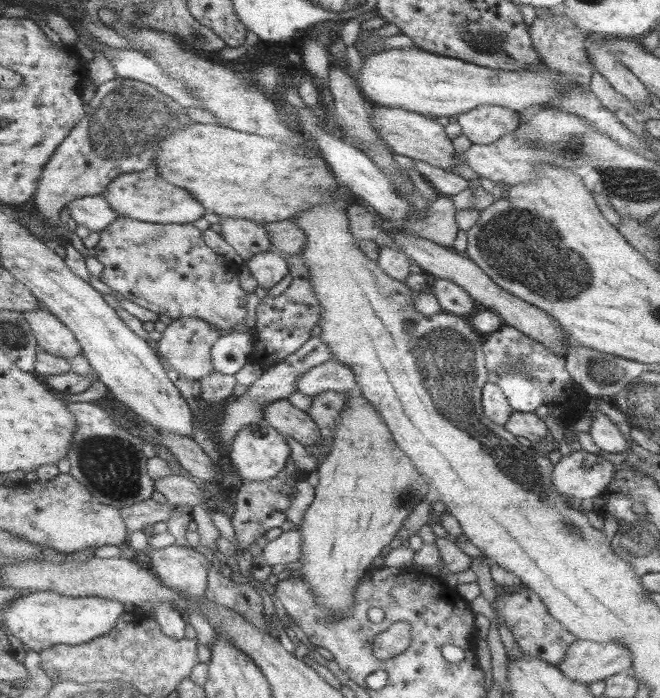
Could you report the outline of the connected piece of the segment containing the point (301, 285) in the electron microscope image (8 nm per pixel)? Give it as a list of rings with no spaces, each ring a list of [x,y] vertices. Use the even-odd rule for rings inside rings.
[[[302,254],[286,258],[292,282],[279,297],[262,296],[256,309],[256,324],[252,335],[253,349],[250,361],[263,369],[270,368],[296,352],[310,337],[310,331],[317,325],[321,316],[321,306],[310,284],[308,268],[304,266]]]

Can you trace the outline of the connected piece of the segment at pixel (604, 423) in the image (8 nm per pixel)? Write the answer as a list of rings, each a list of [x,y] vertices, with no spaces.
[[[597,398],[590,399],[589,403],[586,403],[585,410],[592,416],[589,434],[598,448],[614,454],[620,454],[629,449],[628,442],[616,424],[612,423],[608,416],[598,409]]]

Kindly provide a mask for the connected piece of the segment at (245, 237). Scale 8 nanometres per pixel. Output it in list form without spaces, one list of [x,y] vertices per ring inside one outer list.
[[[221,217],[219,222],[221,234],[225,241],[234,247],[237,252],[238,262],[247,263],[251,256],[258,252],[273,251],[269,234],[264,225],[246,219]]]

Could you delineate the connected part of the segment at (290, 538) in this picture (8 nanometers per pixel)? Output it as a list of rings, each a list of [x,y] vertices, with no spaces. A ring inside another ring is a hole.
[[[298,529],[280,534],[280,537],[272,542],[268,542],[262,550],[263,560],[259,562],[255,557],[252,559],[253,566],[264,564],[272,567],[274,564],[290,564],[301,560],[302,556],[302,536]]]

